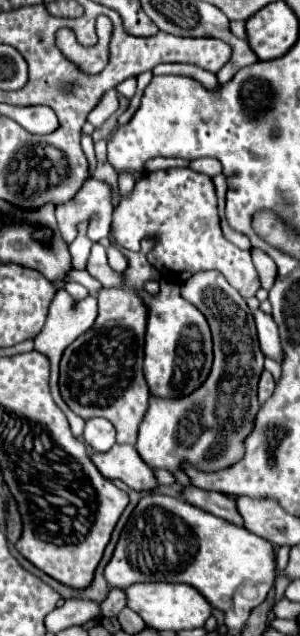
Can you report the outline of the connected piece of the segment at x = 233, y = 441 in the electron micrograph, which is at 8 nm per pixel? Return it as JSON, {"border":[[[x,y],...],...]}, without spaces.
{"border":[[[217,270],[209,272],[197,272],[193,274],[183,286],[181,294],[187,302],[191,302],[197,310],[201,310],[209,322],[211,334],[213,334],[213,350],[215,350],[215,360],[209,378],[199,386],[193,394],[177,400],[161,400],[161,398],[149,398],[149,410],[145,414],[145,420],[139,426],[139,438],[137,438],[137,452],[147,462],[151,468],[163,468],[169,472],[183,472],[183,464],[191,464],[193,468],[201,472],[219,472],[225,470],[227,466],[233,466],[239,462],[245,454],[243,442],[247,440],[247,434],[255,428],[255,414],[259,412],[259,402],[257,402],[257,382],[263,372],[263,352],[259,348],[257,332],[255,332],[255,322],[253,314],[247,308],[247,302],[237,294],[235,288],[231,288],[223,274]]]}

